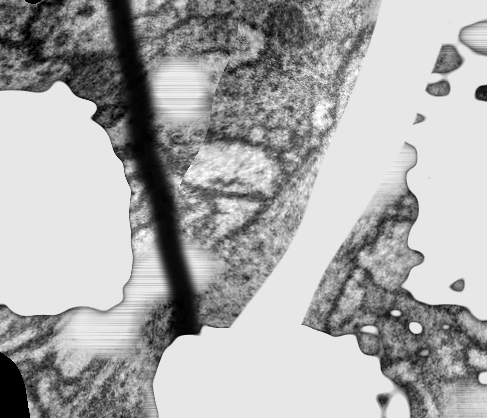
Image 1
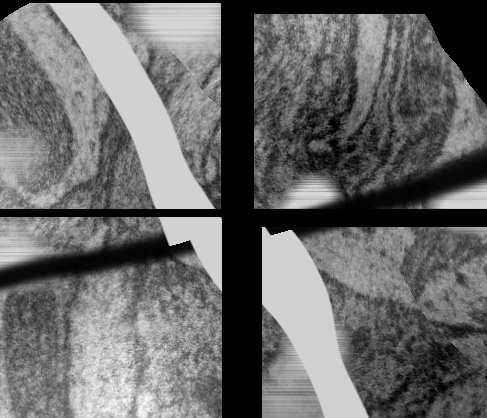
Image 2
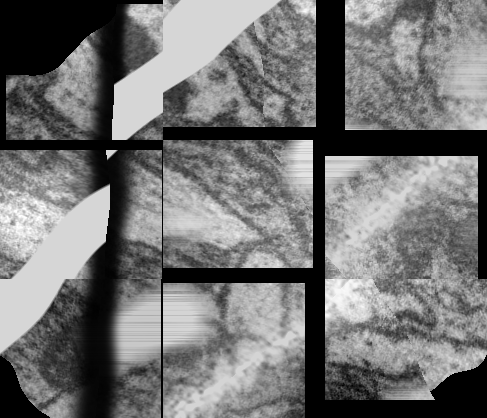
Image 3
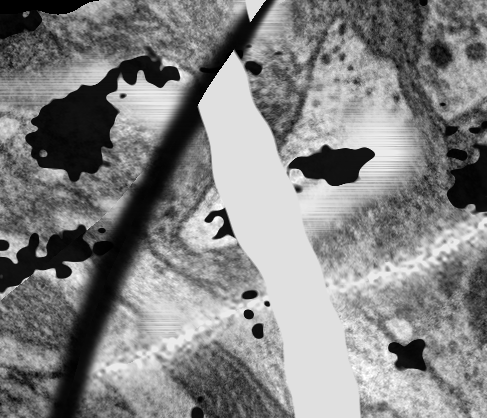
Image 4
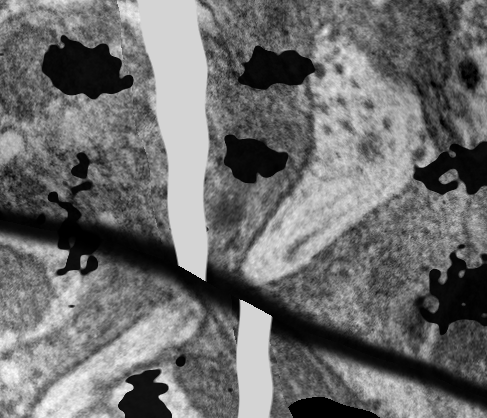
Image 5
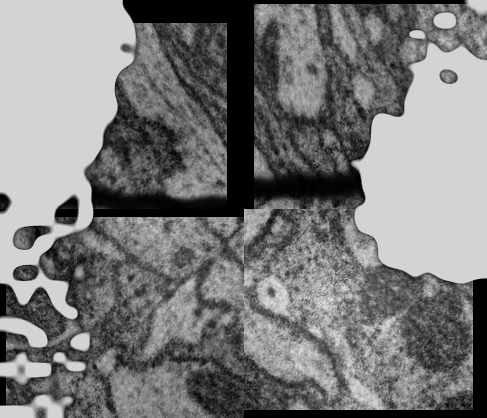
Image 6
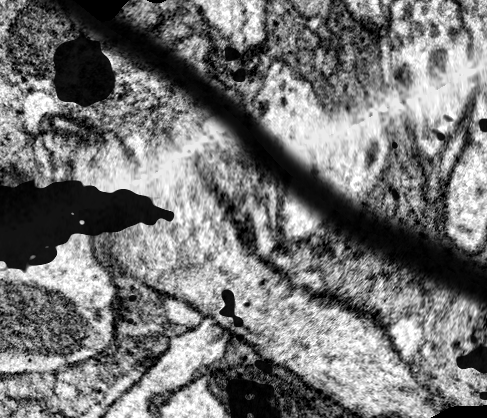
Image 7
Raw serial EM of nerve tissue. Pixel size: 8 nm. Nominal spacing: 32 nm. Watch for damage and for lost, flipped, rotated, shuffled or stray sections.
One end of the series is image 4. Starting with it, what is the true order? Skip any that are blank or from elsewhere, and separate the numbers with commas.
4, 5, 7, 2, 1, 6, 3

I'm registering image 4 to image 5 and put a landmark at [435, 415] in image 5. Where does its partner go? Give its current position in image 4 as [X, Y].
[448, 407]

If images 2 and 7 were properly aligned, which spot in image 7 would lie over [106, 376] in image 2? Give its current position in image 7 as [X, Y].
[339, 352]

